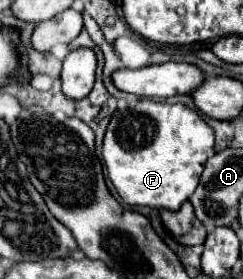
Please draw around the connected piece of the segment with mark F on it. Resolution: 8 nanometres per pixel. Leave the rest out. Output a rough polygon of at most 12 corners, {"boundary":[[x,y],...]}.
{"boundary":[[139,100],[103,138],[127,206],[179,210],[213,152],[183,104]]}

